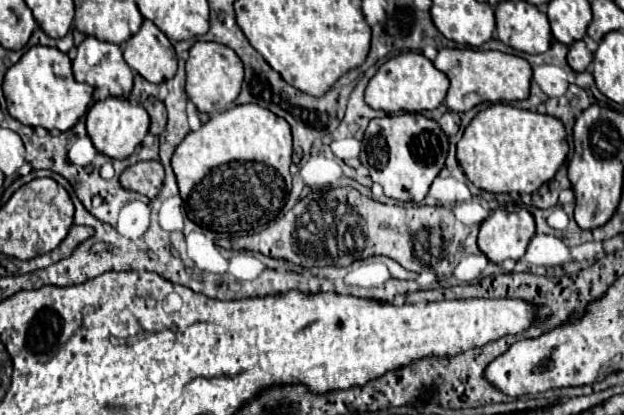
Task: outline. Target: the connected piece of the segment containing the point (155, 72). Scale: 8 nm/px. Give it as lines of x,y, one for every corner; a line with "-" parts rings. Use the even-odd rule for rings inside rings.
143,21
141,29
123,45
125,61
151,83
163,83
177,73
177,55
155,23

